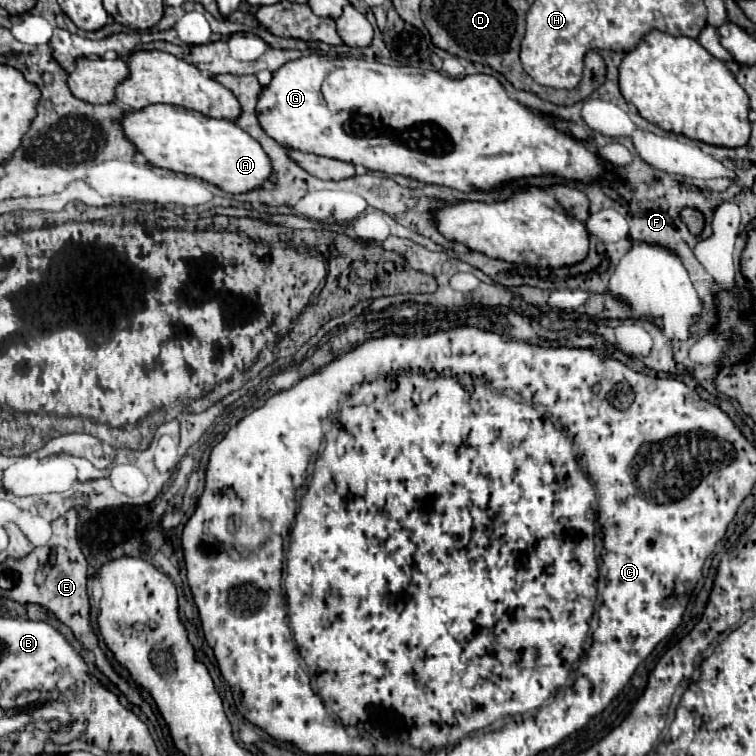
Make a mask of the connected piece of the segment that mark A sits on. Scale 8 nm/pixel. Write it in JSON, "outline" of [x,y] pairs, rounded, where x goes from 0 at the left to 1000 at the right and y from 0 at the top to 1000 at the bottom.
{"outline":[[[192,139],[184,147],[165,147],[157,163],[168,187],[173,187],[202,221],[263,234],[300,255],[337,250],[358,234],[353,202],[308,160],[271,155],[234,139]]]}

